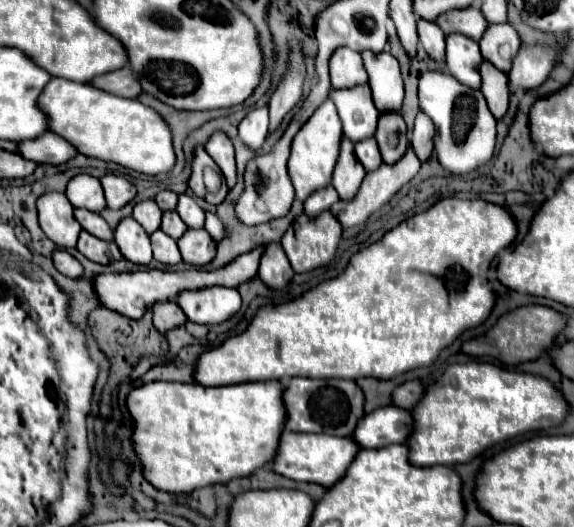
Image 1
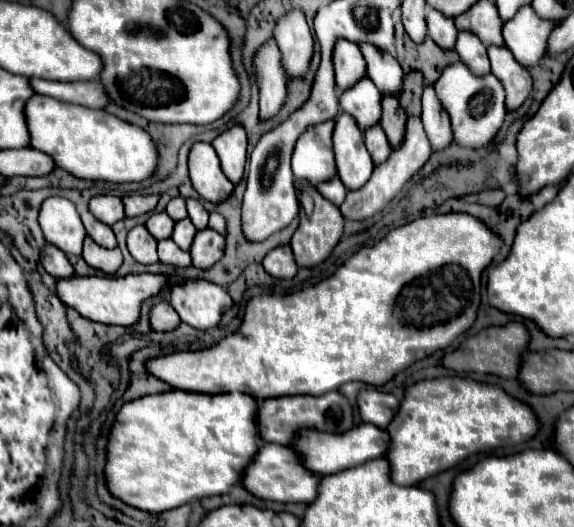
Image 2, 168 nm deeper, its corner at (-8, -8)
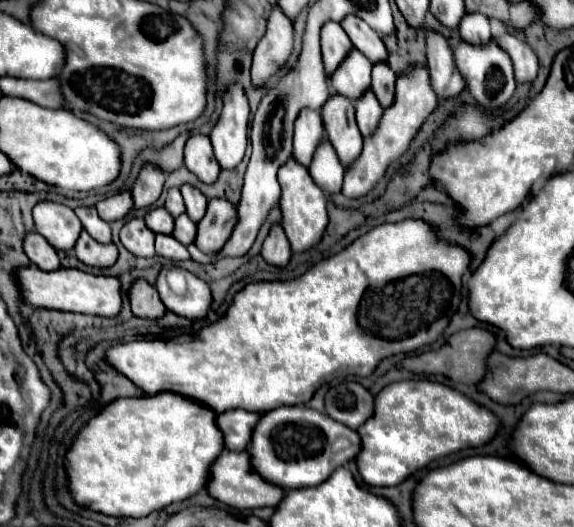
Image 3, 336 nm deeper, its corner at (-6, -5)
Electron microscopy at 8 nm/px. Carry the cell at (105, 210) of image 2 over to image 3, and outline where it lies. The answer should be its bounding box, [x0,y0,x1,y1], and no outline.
[95,192,133,222]

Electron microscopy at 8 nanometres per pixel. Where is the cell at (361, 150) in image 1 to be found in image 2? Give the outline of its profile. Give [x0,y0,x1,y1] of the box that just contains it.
[363,123,391,165]

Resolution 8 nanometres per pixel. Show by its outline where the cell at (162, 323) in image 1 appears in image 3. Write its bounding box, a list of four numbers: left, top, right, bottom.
[129,280,167,320]

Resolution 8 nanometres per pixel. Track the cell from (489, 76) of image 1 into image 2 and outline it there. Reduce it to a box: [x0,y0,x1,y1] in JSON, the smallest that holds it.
[487,47,531,109]

